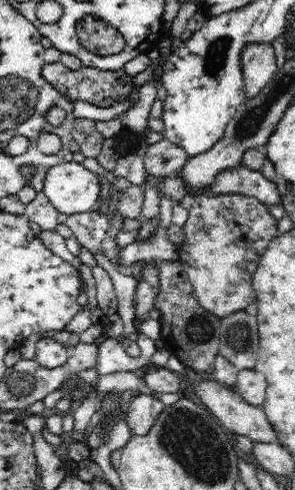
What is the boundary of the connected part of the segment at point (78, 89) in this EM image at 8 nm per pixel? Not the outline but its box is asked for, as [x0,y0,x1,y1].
[42,62,133,106]

